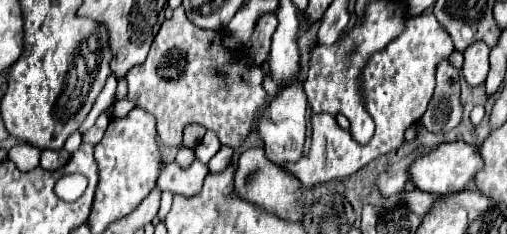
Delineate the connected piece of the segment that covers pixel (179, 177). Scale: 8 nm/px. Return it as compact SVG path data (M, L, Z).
M193 161L187 169L181 169L177 163L165 163L157 185L163 191L181 193L181 195L195 195L203 187L203 179L207 177L209 169L201 161Z

